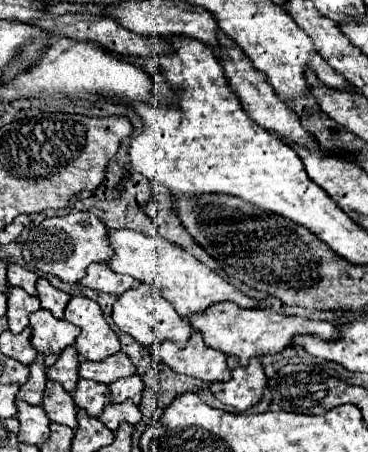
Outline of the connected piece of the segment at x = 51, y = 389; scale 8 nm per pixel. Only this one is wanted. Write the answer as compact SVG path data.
M54 381L46 383L42 409L46 411L46 415L52 423L60 423L60 425L66 425L70 429L76 429L76 411L78 409L72 403L70 393L64 391L60 385L56 385Z

